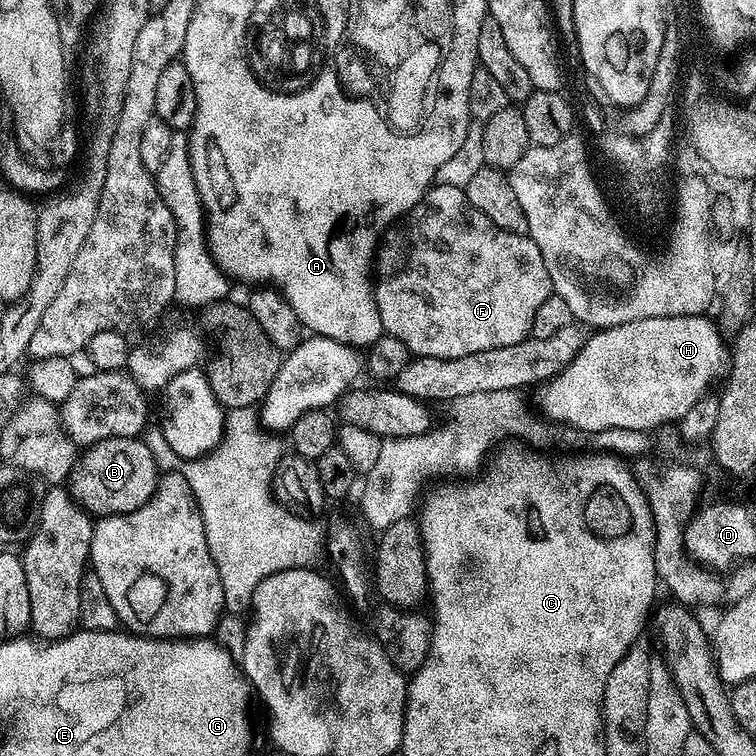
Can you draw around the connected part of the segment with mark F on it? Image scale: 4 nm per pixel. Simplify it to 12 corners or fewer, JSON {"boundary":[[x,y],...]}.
{"boundary":[[435,185],[374,256],[385,333],[462,358],[529,339],[531,236]]}

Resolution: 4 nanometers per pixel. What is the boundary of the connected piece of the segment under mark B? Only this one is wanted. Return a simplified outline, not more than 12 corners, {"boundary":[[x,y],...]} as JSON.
{"boundary":[[134,436],[79,457],[70,491],[96,518],[156,493],[156,456]]}

